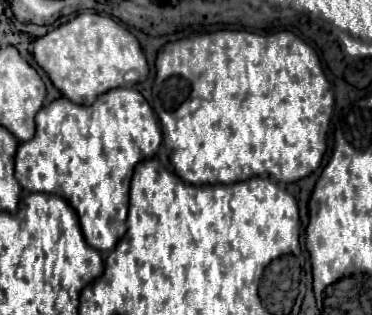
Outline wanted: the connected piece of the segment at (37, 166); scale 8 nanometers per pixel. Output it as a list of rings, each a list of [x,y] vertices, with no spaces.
[[[114,88],[98,96],[92,106],[78,106],[68,98],[60,98],[38,112],[34,138],[18,146],[16,180],[28,192],[48,192],[64,198],[76,210],[86,242],[100,252],[112,252],[128,230],[126,214],[132,172],[140,160],[154,158],[160,144],[162,130],[158,120],[150,104],[134,88]]]

